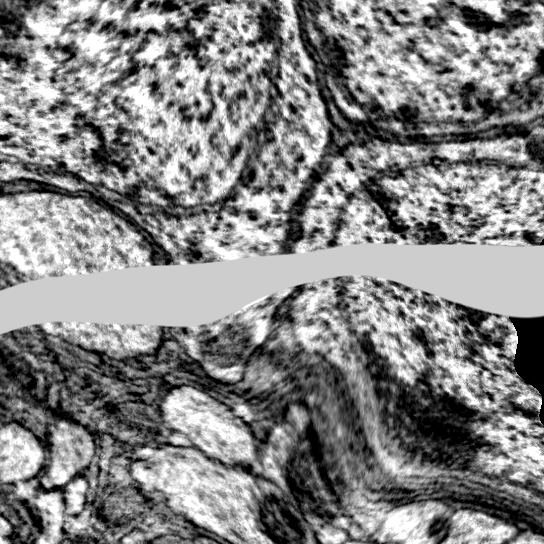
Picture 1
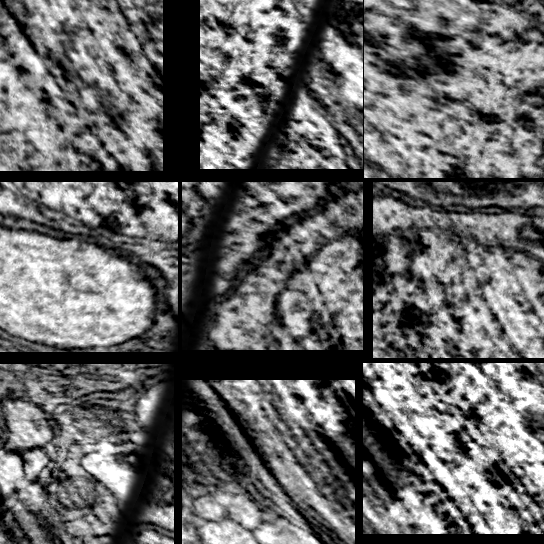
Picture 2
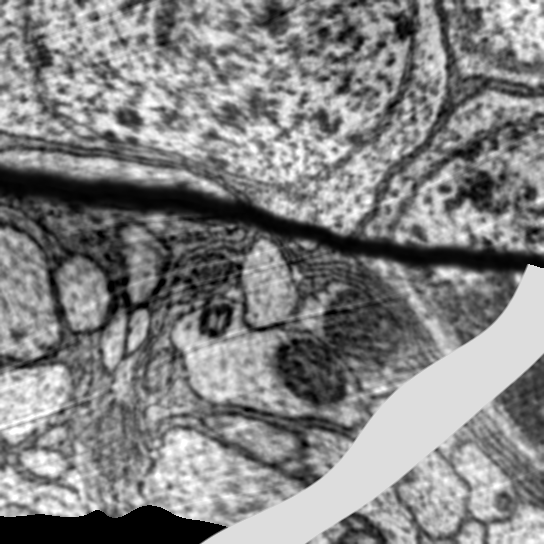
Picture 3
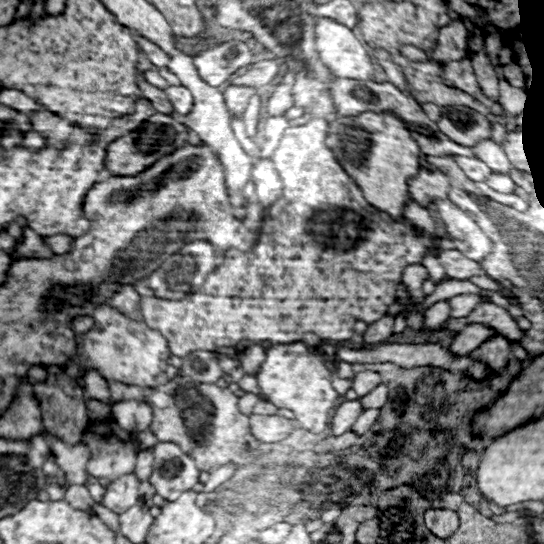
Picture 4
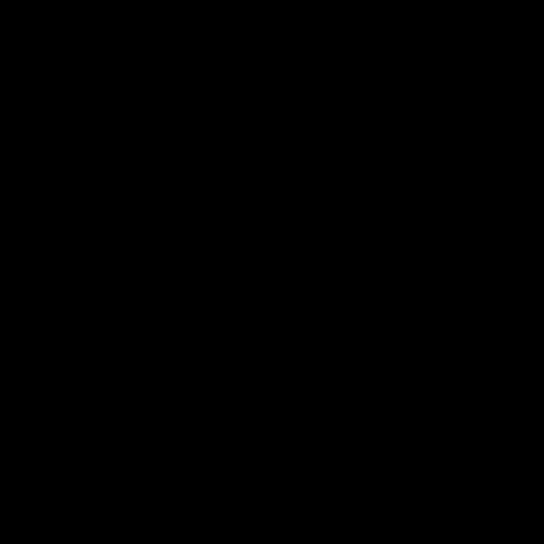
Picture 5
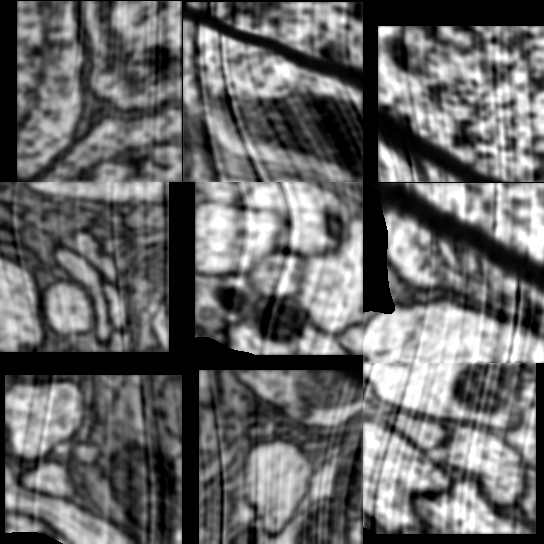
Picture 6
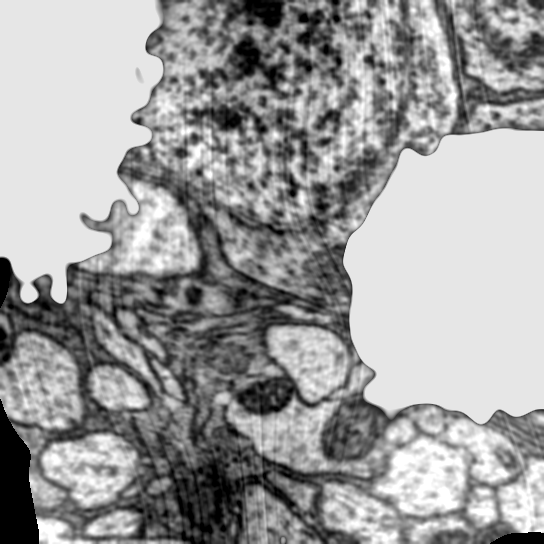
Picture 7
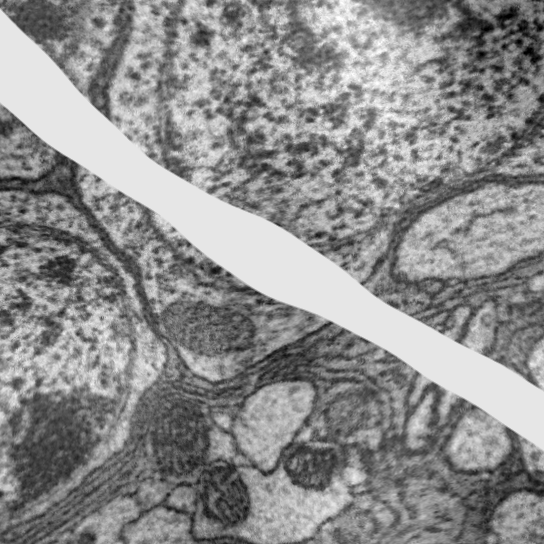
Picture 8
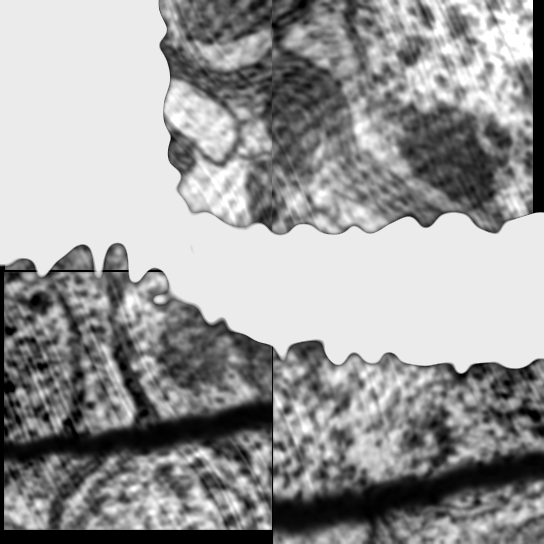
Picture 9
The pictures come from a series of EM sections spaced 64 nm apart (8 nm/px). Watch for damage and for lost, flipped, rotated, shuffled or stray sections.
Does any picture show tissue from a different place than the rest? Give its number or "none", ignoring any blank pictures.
4

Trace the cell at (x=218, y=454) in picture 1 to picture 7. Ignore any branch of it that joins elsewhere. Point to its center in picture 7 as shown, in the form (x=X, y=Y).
(x=316, y=357)

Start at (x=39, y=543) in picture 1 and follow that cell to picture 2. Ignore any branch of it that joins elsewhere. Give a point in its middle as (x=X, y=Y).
(x=8, y=464)

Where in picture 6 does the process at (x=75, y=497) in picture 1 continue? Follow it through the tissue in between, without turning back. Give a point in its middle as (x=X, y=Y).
(x=117, y=310)

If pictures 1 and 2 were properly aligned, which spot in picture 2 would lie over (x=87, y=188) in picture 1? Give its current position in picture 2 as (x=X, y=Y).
(x=87, y=229)

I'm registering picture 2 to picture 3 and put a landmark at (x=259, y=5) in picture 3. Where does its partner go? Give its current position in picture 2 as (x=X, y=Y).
(x=142, y=54)

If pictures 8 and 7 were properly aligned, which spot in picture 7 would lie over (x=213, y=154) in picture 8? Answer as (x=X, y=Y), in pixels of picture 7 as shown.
(x=356, y=110)

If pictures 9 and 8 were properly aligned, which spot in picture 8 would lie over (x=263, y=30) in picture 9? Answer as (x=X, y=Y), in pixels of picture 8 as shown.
(x=185, y=348)

